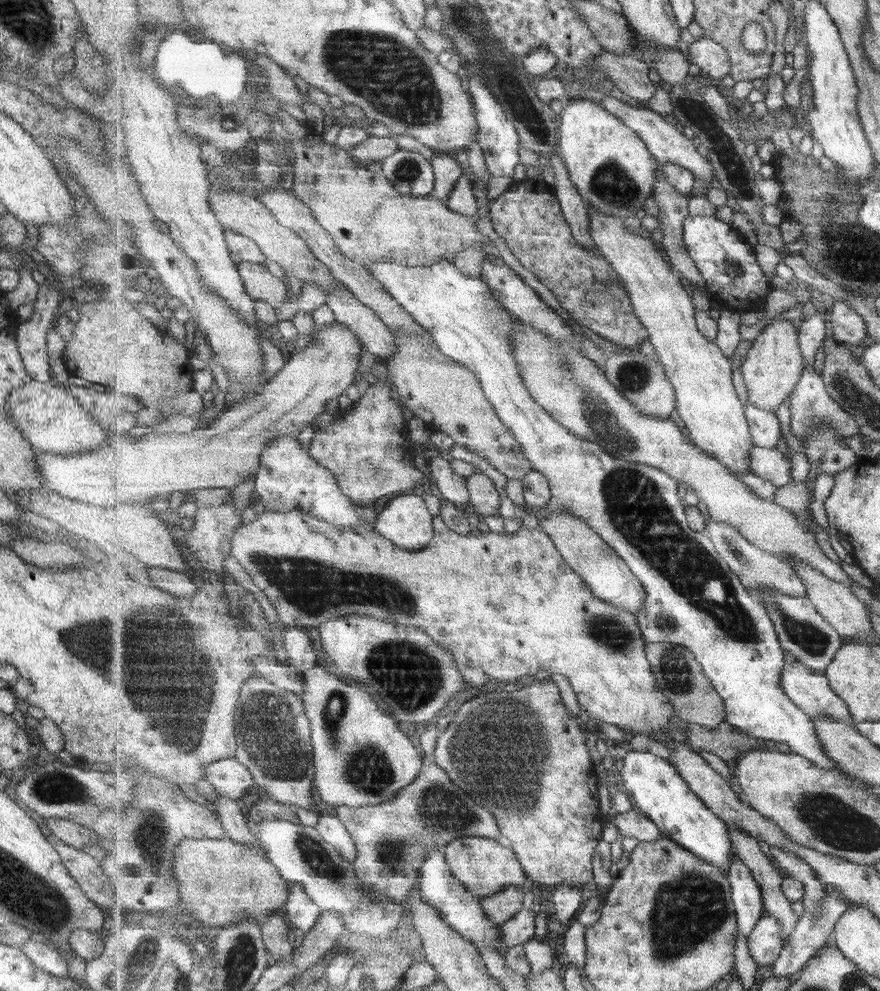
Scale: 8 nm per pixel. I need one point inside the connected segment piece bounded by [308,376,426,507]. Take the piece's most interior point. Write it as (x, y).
(369, 450)

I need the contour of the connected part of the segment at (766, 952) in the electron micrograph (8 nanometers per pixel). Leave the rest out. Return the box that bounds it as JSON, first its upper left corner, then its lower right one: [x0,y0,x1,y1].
[748,913,785,966]

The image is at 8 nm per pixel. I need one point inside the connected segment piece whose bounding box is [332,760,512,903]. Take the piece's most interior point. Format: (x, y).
(392, 839)

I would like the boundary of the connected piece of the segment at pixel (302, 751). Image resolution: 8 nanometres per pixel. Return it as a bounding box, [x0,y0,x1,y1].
[235,674,322,812]

